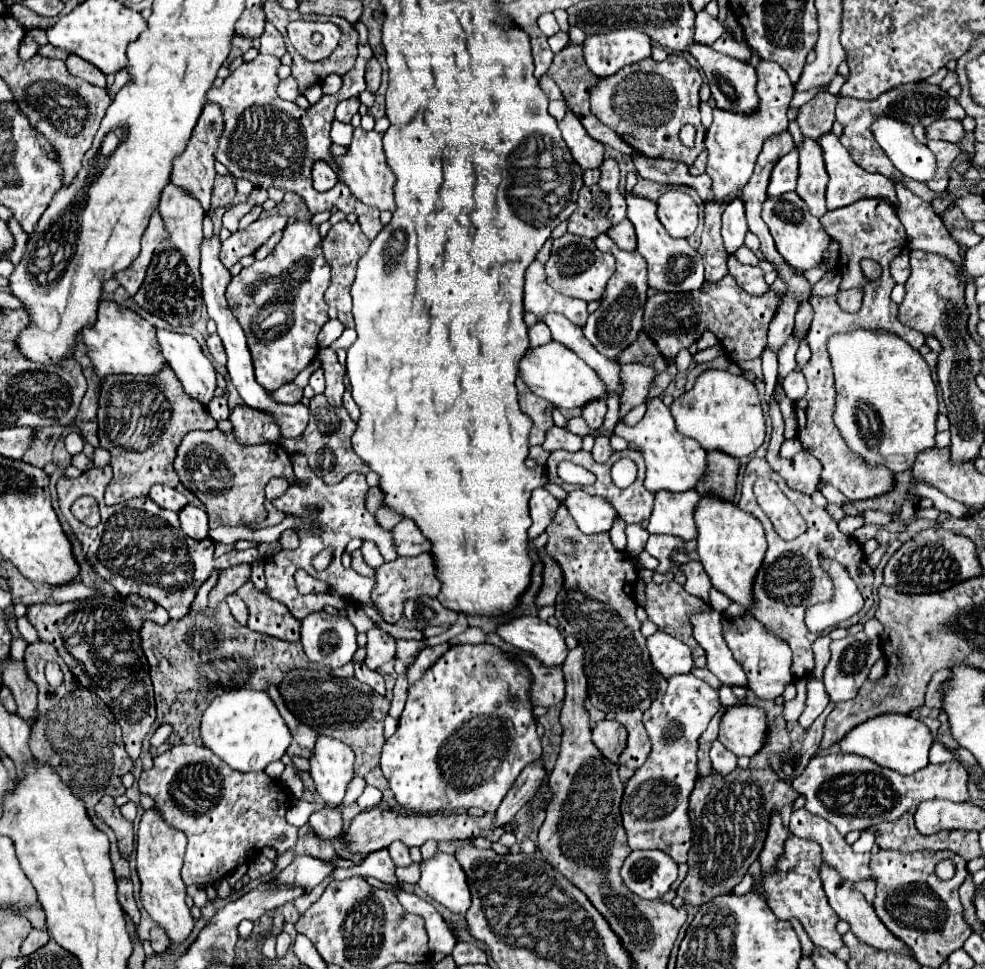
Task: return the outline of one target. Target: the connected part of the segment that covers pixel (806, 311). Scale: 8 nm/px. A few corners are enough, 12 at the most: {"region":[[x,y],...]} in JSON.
{"region":[[803,301],[795,315],[793,335],[803,338],[813,319],[813,309]]}

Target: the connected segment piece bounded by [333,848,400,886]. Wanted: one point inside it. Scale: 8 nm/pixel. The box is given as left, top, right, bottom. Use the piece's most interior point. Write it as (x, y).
(379, 864)

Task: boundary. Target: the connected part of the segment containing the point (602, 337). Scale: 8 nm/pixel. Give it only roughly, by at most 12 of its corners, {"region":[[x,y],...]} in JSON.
{"region":[[608,234],[598,250],[616,256],[600,308],[584,336],[606,358],[636,340],[648,290],[646,260]]}

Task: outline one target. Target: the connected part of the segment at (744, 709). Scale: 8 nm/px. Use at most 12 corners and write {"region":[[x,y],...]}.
{"region":[[730,706],[718,740],[736,756],[754,756],[764,742],[762,708]]}

